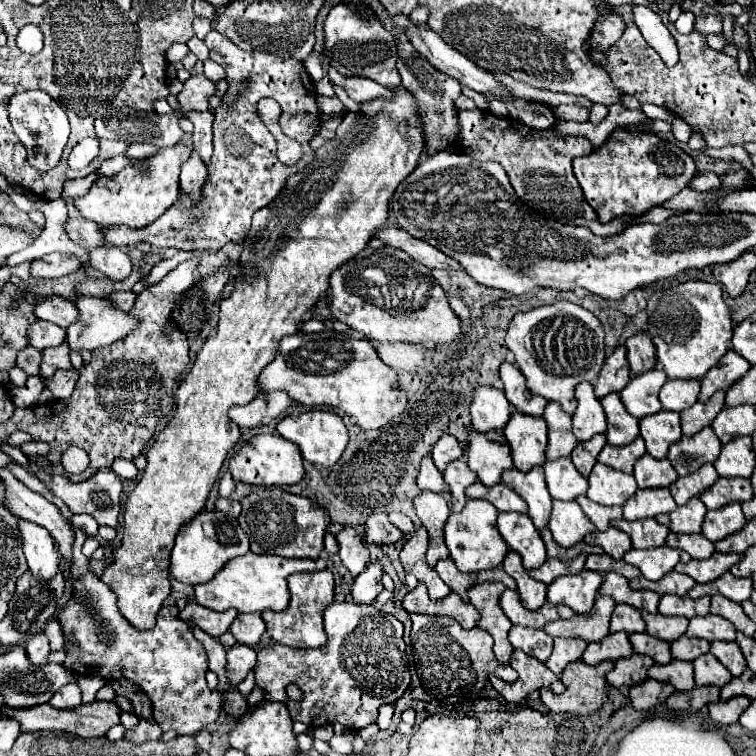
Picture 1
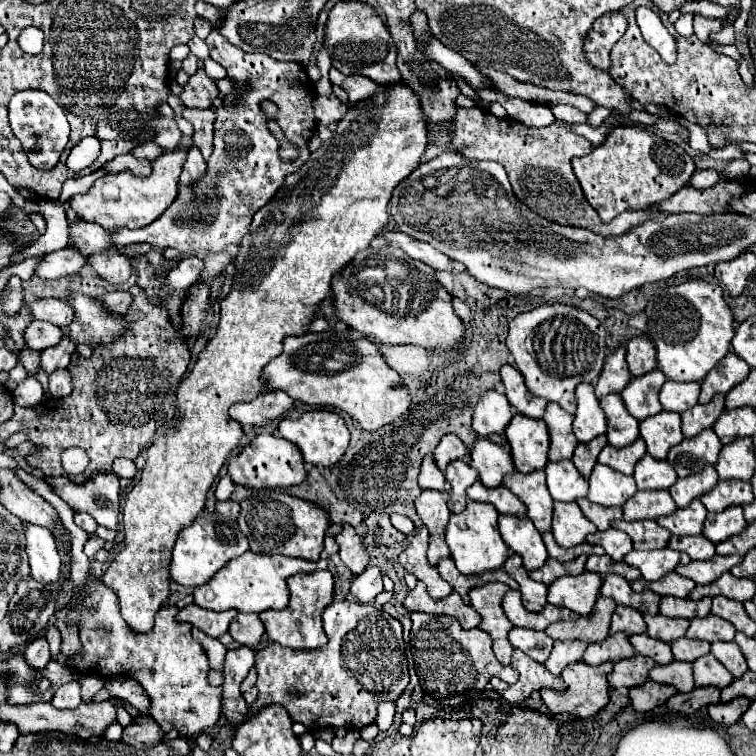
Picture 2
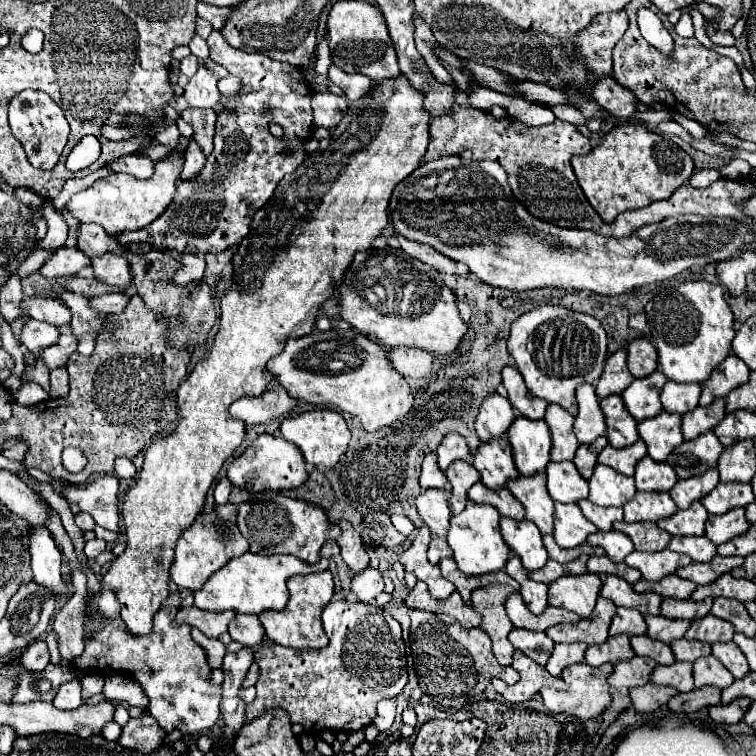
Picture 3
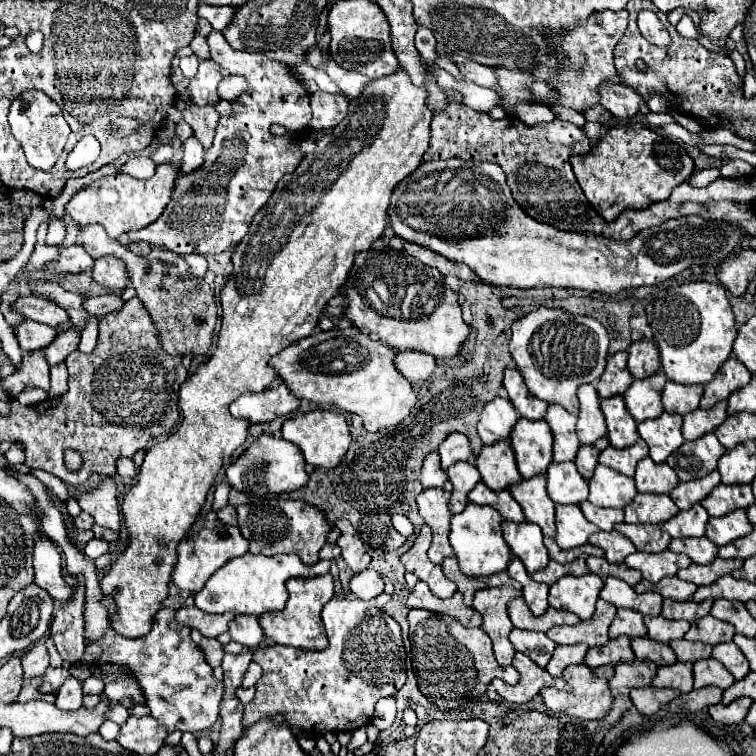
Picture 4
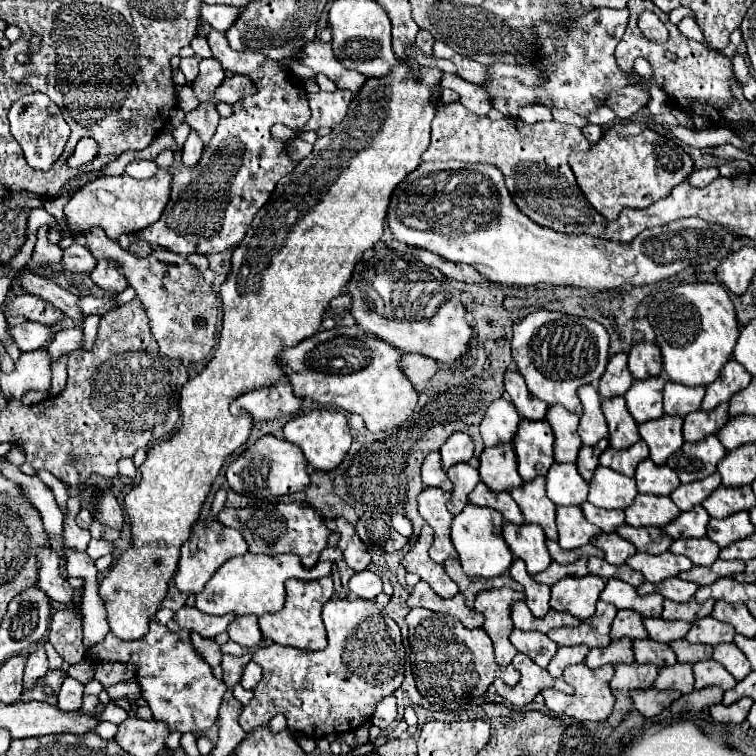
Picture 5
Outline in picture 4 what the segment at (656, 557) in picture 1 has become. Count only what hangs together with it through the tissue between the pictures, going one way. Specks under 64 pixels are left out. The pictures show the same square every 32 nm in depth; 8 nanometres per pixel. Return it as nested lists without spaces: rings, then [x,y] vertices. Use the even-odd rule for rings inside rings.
[[[664,550],[662,554],[646,554],[634,552],[626,558],[626,564],[634,570],[640,570],[648,582],[660,582],[666,576],[674,576],[678,572],[678,554]]]

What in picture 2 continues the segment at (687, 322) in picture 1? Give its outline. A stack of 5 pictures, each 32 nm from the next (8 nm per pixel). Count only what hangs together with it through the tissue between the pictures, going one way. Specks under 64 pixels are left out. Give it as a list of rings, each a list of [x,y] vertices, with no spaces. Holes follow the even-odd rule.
[[[690,280],[654,294],[646,304],[648,336],[658,352],[658,366],[676,382],[702,382],[706,374],[730,352],[734,318],[724,302],[722,288],[704,280]]]

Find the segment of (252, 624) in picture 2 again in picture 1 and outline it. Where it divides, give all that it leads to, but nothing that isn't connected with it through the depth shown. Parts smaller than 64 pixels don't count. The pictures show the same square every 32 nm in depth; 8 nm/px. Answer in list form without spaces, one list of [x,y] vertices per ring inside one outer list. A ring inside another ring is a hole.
[[[258,612],[238,614],[236,620],[230,626],[230,632],[232,632],[232,636],[236,638],[238,644],[256,646],[260,642],[260,636],[266,632],[266,624],[262,622]]]

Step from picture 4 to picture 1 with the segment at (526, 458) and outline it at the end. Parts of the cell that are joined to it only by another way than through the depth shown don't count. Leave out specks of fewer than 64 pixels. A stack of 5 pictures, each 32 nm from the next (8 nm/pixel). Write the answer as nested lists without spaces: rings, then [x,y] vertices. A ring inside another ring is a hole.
[[[512,414],[504,428],[504,436],[510,442],[514,466],[528,472],[530,466],[544,466],[548,430],[542,418],[526,418],[526,414]]]

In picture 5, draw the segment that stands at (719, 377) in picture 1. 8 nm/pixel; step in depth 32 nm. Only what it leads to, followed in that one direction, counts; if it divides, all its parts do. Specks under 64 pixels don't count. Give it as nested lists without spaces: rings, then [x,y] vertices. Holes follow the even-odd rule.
[[[730,360],[726,364],[726,370],[722,370],[722,378],[718,378],[718,382],[712,382],[710,386],[706,386],[706,396],[702,402],[702,410],[714,410],[716,406],[730,402],[730,398],[744,390],[750,384],[752,376],[746,372],[746,368],[742,364],[738,364],[736,360]]]

